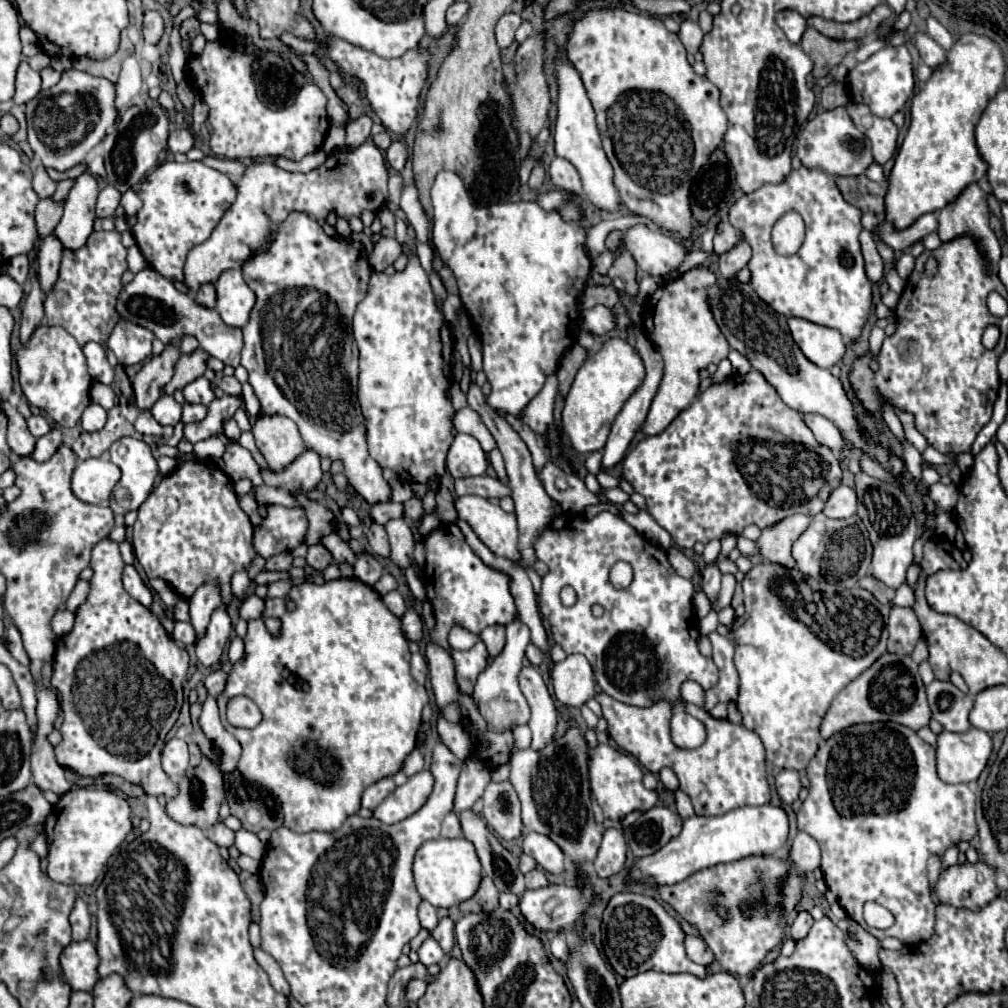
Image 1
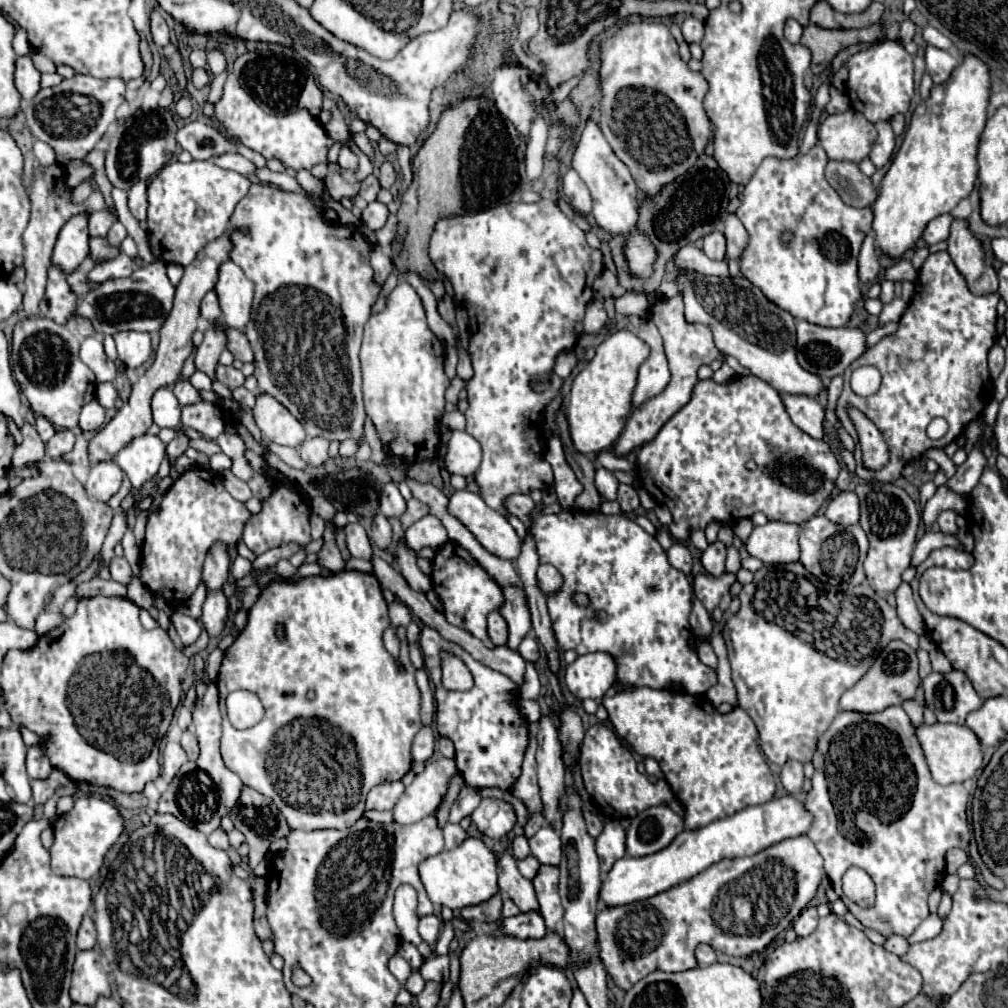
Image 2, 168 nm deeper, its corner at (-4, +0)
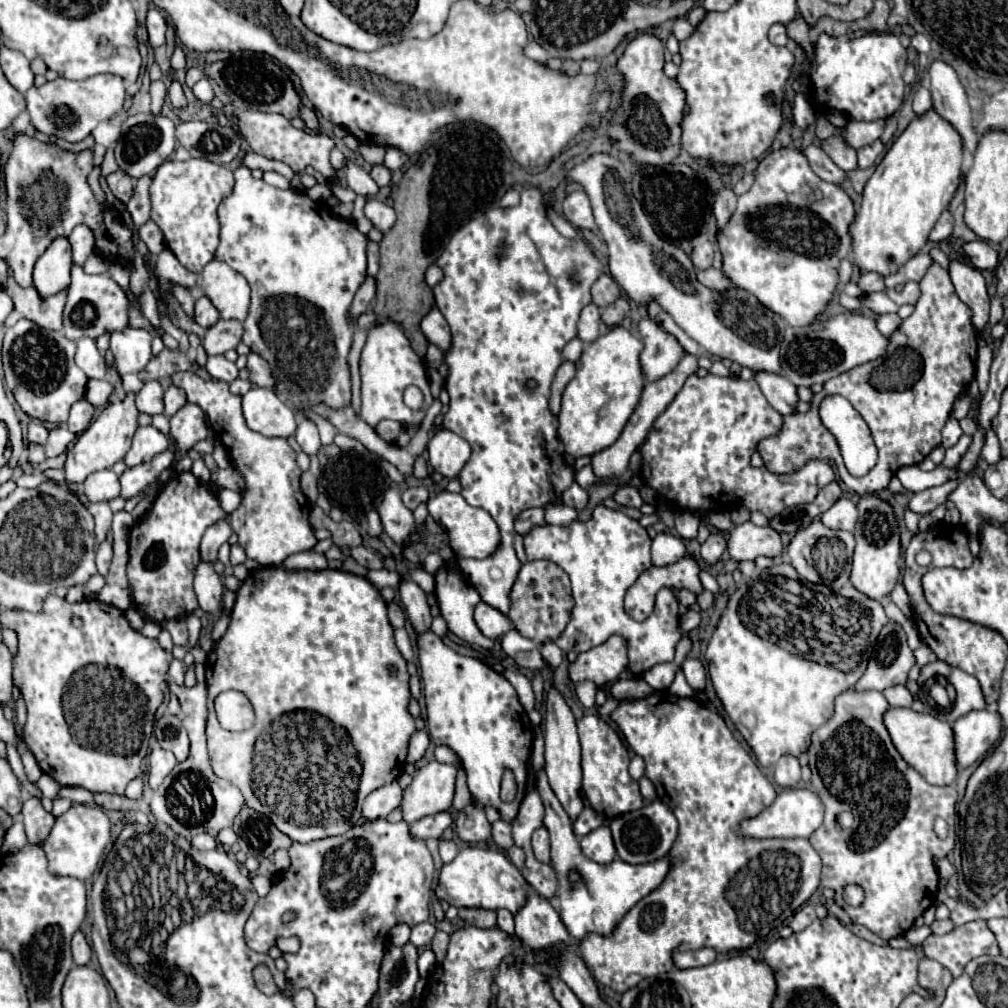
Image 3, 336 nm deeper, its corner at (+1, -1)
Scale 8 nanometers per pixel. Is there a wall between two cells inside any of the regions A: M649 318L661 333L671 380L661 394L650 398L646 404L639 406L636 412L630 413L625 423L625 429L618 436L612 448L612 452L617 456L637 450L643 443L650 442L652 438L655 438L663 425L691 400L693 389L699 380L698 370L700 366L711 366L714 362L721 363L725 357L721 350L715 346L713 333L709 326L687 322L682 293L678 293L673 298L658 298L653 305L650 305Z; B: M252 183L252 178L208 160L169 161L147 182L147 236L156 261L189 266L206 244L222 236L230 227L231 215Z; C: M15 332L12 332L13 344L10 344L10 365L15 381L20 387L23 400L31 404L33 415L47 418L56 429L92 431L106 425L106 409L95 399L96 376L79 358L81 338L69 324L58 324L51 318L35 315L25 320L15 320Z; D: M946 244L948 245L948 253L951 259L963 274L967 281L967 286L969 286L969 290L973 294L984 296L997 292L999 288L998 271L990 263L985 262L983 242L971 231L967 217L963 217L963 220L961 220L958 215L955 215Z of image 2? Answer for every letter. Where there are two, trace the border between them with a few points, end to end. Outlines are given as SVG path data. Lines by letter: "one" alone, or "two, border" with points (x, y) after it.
A: one
B: one
C: two, border (94, 399), (91, 399), (80, 410), (78, 427)
D: one

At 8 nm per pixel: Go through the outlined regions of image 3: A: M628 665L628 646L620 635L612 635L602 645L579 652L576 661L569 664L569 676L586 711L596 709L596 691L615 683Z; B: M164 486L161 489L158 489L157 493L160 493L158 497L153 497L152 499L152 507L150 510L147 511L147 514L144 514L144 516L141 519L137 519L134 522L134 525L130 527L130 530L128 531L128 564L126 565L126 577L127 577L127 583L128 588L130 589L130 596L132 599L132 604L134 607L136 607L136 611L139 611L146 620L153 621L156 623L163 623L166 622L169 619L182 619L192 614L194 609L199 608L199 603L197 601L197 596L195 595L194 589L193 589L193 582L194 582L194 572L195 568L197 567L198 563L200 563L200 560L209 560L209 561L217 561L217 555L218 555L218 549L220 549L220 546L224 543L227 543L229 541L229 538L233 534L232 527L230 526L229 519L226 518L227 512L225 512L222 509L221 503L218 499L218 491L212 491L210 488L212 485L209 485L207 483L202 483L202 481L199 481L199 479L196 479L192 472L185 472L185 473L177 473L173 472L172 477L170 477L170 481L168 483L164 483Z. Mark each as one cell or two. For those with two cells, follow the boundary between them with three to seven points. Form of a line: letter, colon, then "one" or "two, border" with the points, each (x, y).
A: two, border (574, 683), (587, 679), (601, 687)
B: two, border (225, 517), (216, 520), (205, 529), (198, 548), (201, 559)

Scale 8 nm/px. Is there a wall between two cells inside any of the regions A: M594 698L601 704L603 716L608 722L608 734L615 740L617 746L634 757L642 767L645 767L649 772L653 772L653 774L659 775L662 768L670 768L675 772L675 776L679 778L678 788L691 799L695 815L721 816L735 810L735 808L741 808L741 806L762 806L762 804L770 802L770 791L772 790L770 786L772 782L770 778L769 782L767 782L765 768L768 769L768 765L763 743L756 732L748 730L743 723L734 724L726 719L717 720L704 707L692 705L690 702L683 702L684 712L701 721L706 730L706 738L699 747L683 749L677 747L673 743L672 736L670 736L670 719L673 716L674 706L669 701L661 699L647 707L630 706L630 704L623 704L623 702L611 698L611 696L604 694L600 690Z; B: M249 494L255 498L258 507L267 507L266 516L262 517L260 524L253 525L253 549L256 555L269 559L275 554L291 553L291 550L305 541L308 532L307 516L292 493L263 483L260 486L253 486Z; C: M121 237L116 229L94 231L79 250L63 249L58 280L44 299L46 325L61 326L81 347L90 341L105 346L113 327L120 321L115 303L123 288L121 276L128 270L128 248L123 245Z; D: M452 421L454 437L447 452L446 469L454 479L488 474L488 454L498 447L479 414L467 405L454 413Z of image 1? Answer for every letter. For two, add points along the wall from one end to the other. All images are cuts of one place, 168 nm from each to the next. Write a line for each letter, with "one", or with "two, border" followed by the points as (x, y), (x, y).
A: one
B: two, border (266, 506), (276, 503), (289, 507), (299, 507)
C: one
D: two, border (454, 433), (463, 432), (472, 435), (487, 454)

